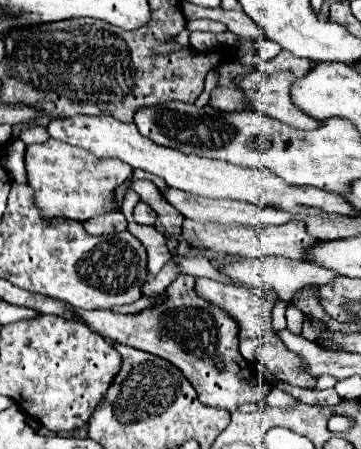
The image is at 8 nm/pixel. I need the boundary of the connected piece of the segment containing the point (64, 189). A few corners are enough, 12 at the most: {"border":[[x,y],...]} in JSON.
{"border":[[49,139],[25,153],[45,221],[117,211],[119,159]]}

